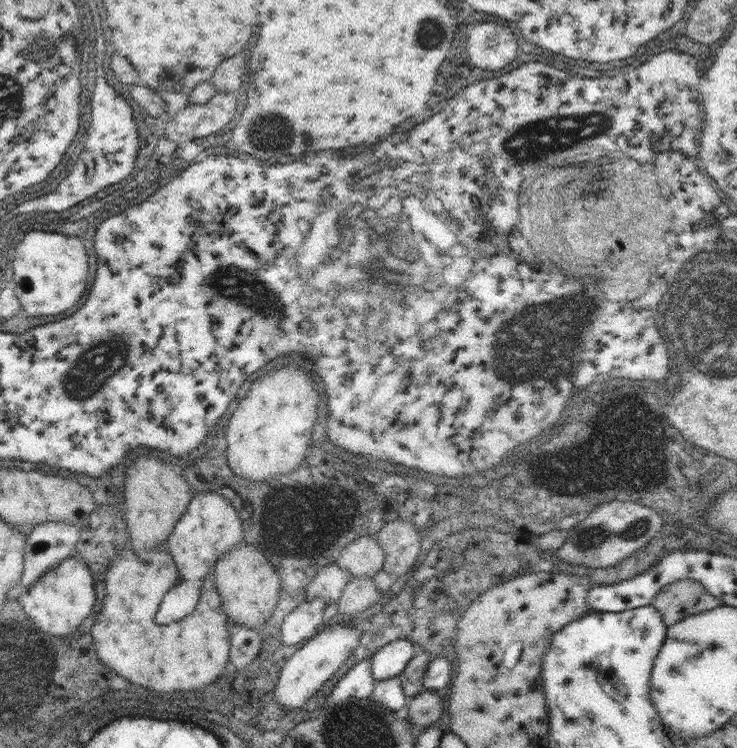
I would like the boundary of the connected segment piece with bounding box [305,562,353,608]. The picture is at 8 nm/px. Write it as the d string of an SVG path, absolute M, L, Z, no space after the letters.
M329 564L325 568L321 568L313 580L307 584L307 602L313 600L321 600L325 604L325 608L329 604L337 604L341 598L341 592L345 588L345 584L349 584L349 580L353 578L353 574L349 570L337 568L337 564Z

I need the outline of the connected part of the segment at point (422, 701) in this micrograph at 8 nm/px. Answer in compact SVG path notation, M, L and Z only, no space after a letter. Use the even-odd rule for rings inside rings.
M419 692L417 696L407 700L407 722L411 730L427 730L441 716L441 702L435 692Z

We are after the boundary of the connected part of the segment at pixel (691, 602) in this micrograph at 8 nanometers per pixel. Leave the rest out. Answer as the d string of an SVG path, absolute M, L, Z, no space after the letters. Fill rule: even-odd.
M683 578L659 588L659 592L651 598L649 606L659 612L665 626L671 626L685 616L713 610L721 606L721 602L713 598L707 592L705 584L701 584L699 580Z

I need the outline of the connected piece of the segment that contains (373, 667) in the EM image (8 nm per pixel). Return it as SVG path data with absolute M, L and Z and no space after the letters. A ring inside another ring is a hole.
M395 640L383 648L379 648L369 658L369 670L375 678L375 684L385 682L389 678L397 678L407 662L413 658L415 646L409 640Z

